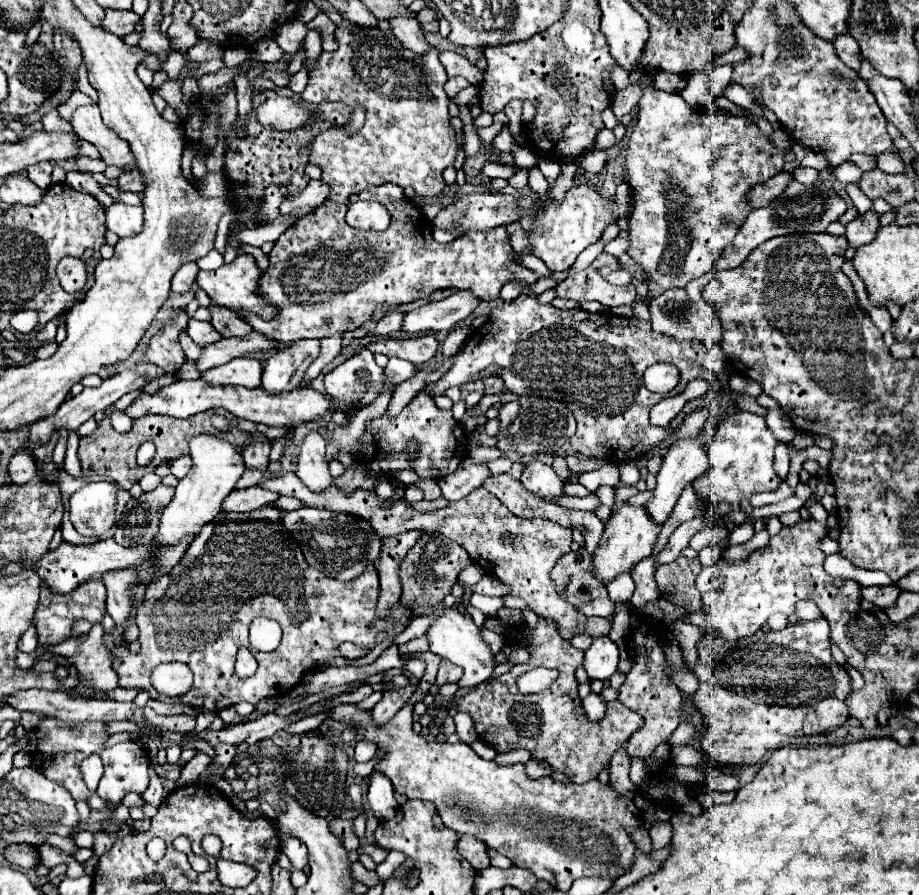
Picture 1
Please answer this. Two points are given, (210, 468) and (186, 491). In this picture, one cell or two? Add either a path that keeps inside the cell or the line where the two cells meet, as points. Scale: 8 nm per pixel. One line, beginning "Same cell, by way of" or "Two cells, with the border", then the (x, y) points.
Same cell, by way of (199, 483)

